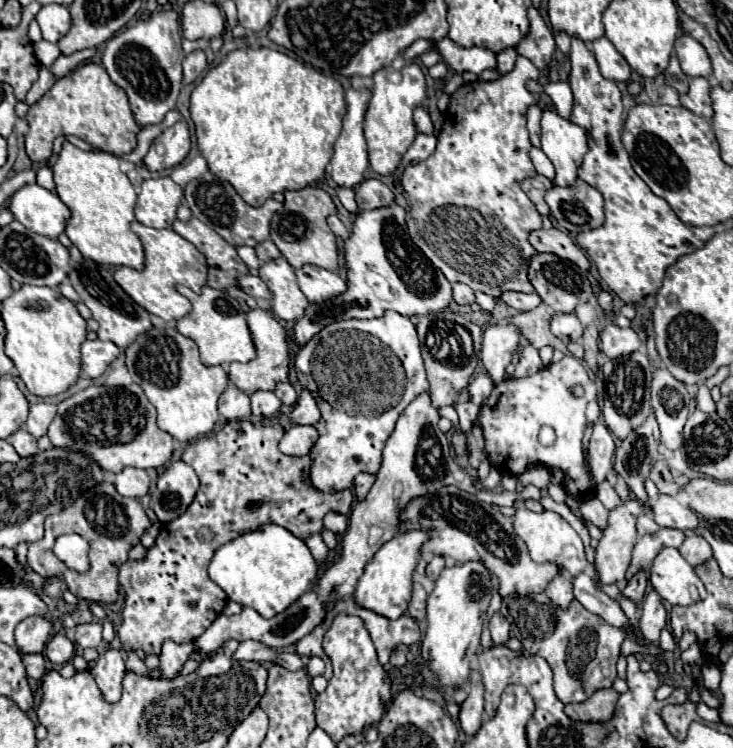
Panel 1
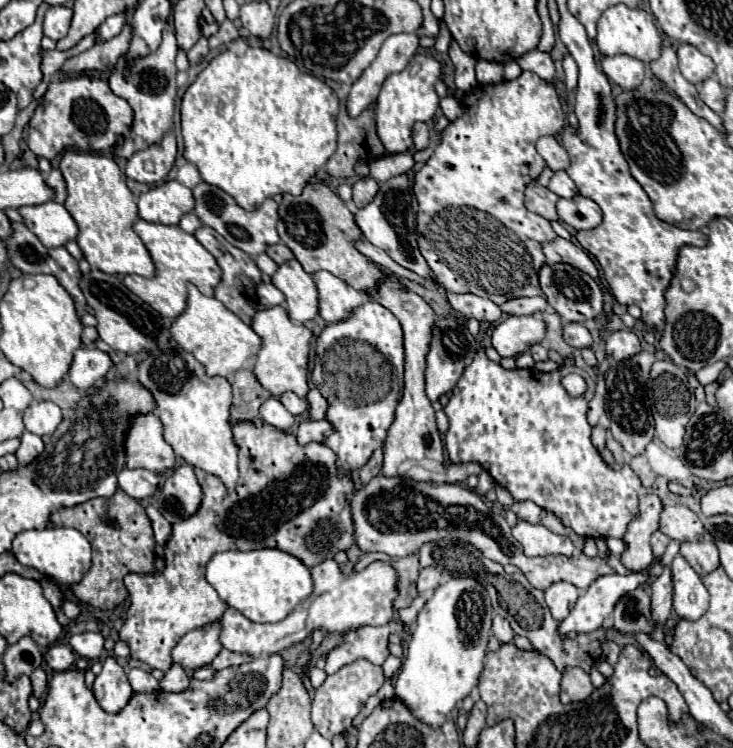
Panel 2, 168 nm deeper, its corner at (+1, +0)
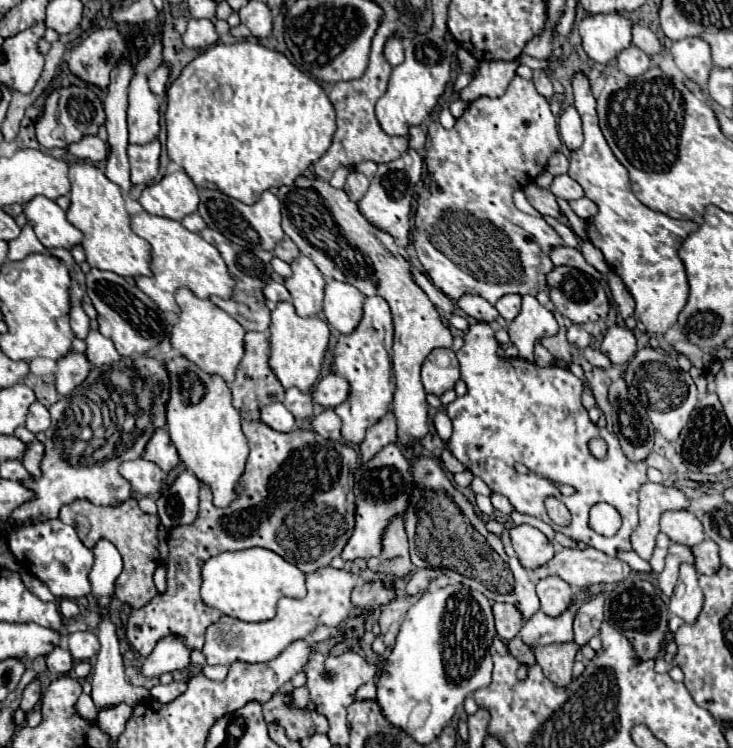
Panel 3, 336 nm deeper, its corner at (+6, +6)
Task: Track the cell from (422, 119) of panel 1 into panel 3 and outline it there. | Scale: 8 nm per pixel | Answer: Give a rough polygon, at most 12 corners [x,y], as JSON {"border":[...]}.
{"border":[[421,127],[409,129],[409,147],[423,151],[425,131]]}

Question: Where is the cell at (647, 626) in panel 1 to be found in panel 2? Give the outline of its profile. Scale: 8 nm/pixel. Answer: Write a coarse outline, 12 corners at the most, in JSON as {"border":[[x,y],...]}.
{"border":[[670,565],[652,581],[652,617],[664,625],[674,595]]}

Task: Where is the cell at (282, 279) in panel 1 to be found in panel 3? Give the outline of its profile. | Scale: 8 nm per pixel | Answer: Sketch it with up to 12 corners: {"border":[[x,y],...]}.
{"border":[[299,255],[285,279],[299,317],[321,311],[325,279]]}

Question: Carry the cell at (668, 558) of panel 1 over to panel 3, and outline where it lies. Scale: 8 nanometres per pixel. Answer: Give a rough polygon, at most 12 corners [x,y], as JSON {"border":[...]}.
{"border":[[683,563],[669,611],[695,623],[703,593],[693,565]]}

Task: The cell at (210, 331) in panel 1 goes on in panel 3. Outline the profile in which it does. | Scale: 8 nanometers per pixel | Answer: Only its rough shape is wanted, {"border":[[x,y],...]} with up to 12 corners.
{"border":[[181,287],[171,345],[227,383],[245,351],[243,325]]}

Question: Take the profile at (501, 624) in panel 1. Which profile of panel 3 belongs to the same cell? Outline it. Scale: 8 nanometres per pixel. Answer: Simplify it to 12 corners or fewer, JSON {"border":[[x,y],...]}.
{"border":[[495,603],[495,627],[503,641],[513,639],[521,613],[509,603]]}

